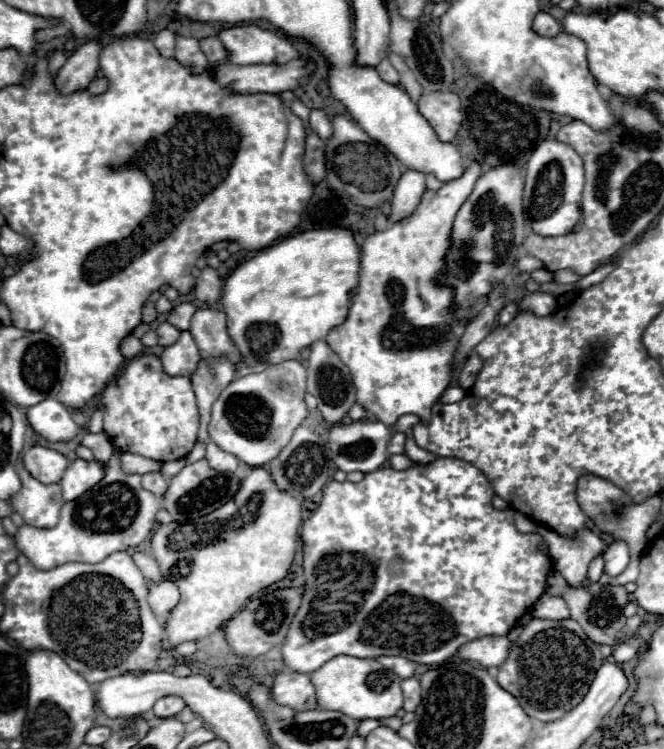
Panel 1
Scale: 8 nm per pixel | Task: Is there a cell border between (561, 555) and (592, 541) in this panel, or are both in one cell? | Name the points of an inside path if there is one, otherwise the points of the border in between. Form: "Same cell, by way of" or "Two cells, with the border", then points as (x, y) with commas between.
Same cell, by way of (574, 544)

